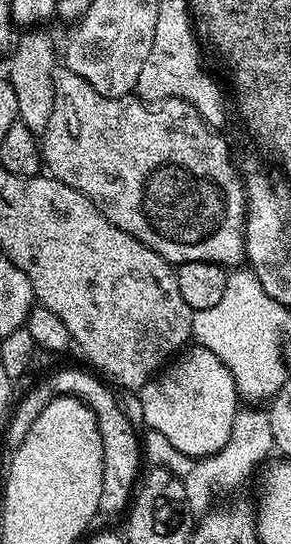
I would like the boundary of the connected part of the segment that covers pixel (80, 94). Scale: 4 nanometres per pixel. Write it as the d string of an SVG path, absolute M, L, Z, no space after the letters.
M58 69L53 75L55 81L55 106L51 109L51 121L47 125L41 143L41 154L44 166L52 178L63 181L63 185L71 185L71 189L79 189L79 193L89 196L99 213L111 225L123 229L131 237L135 237L147 249L159 253L171 264L186 263L187 261L207 261L208 263L218 263L220 267L232 268L232 263L241 263L245 250L245 181L242 172L237 172L237 167L233 164L233 155L229 152L229 143L221 135L216 135L214 128L205 122L196 109L185 99L169 99L160 105L153 106L148 102L136 97L126 97L124 99L105 99L83 77L79 77L75 72L68 69Z

